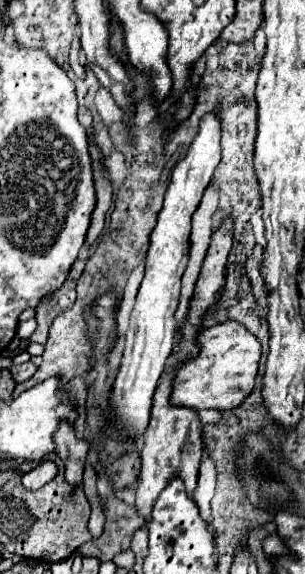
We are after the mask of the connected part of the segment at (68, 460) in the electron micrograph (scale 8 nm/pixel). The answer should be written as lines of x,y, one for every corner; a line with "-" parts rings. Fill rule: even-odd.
64,424
58,428
56,442
58,442
56,452
66,466
66,482
70,482
72,486
80,486
86,456
88,456
88,440
76,438
74,430
68,424

